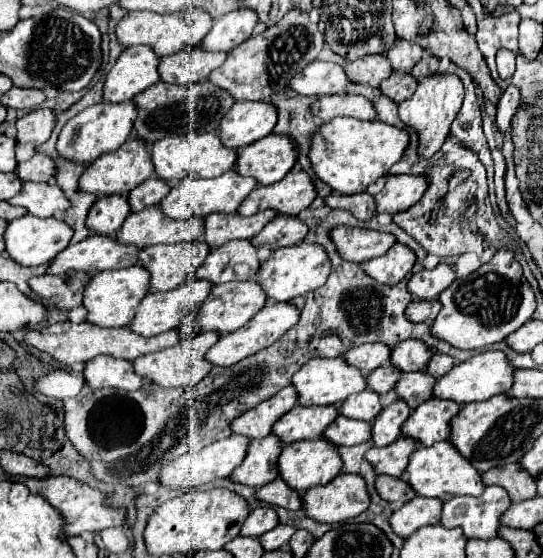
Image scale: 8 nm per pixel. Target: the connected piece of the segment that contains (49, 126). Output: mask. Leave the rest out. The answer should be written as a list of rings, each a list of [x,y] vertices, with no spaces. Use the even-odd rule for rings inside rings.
[[[34,109],[16,121],[18,143],[44,143],[56,125],[56,113],[52,109]]]

